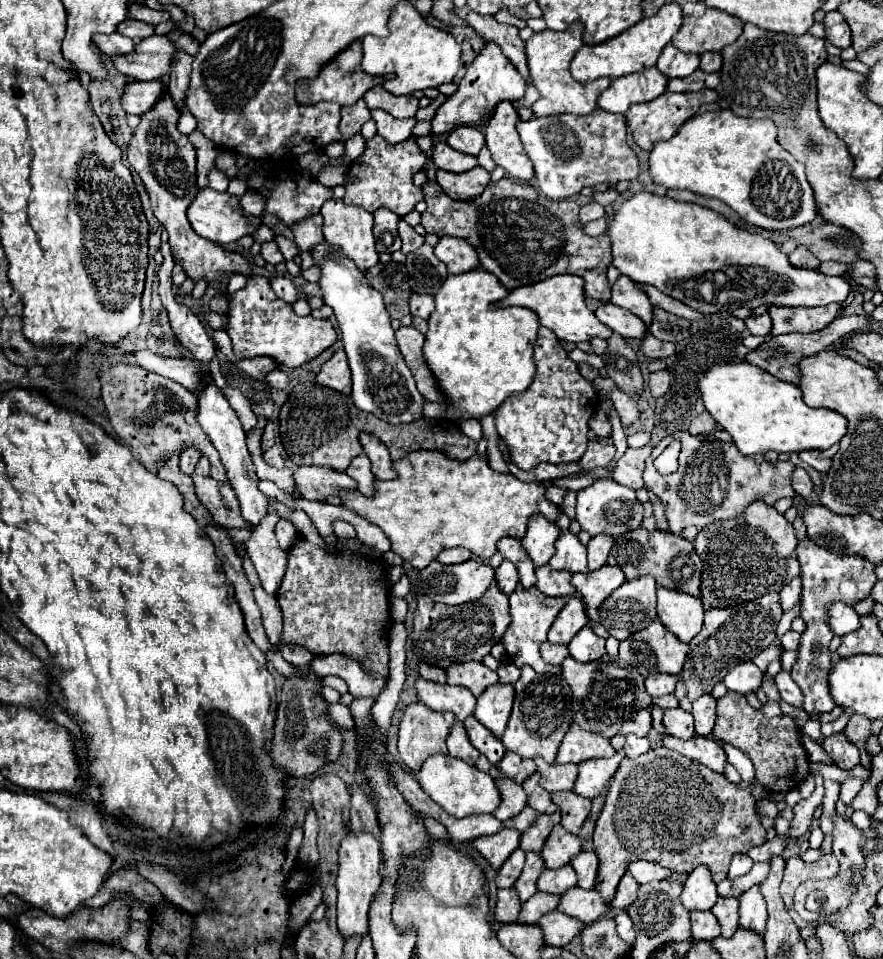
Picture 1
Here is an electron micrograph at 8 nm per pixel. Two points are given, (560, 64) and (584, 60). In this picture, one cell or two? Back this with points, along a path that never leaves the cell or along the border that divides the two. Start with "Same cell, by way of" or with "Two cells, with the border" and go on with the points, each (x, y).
Two cells, with the border (585, 45), (580, 48), (580, 51), (572, 60), (570, 66), (571, 75), (581, 83), (588, 83), (601, 77), (608, 77), (612, 80)

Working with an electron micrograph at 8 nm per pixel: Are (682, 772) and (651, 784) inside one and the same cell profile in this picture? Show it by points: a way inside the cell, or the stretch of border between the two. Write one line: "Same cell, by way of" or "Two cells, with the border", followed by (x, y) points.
Same cell, by way of (664, 771)

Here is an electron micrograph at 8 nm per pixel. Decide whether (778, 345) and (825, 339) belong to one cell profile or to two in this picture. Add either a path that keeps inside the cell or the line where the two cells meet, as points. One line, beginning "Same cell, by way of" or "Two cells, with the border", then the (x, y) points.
Same cell, by way of (790, 342)

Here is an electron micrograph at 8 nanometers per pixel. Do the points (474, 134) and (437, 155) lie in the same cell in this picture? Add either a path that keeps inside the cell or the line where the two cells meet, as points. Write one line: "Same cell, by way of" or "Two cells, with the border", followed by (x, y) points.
Two cells, with the border (445, 142), (448, 143), (452, 148), (454, 148), (454, 150), (462, 152), (462, 154), (469, 154), (478, 157)

